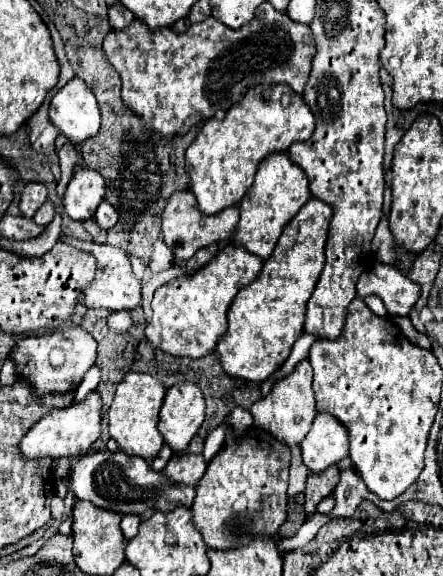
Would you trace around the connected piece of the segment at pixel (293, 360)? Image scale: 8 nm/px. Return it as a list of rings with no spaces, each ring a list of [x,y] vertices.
[[[306,332],[299,337],[299,339],[295,342],[292,352],[290,353],[286,362],[273,374],[276,382],[284,378],[284,376],[290,374],[298,362],[300,362],[302,359],[308,358],[309,350],[315,340],[316,337],[314,335]]]

